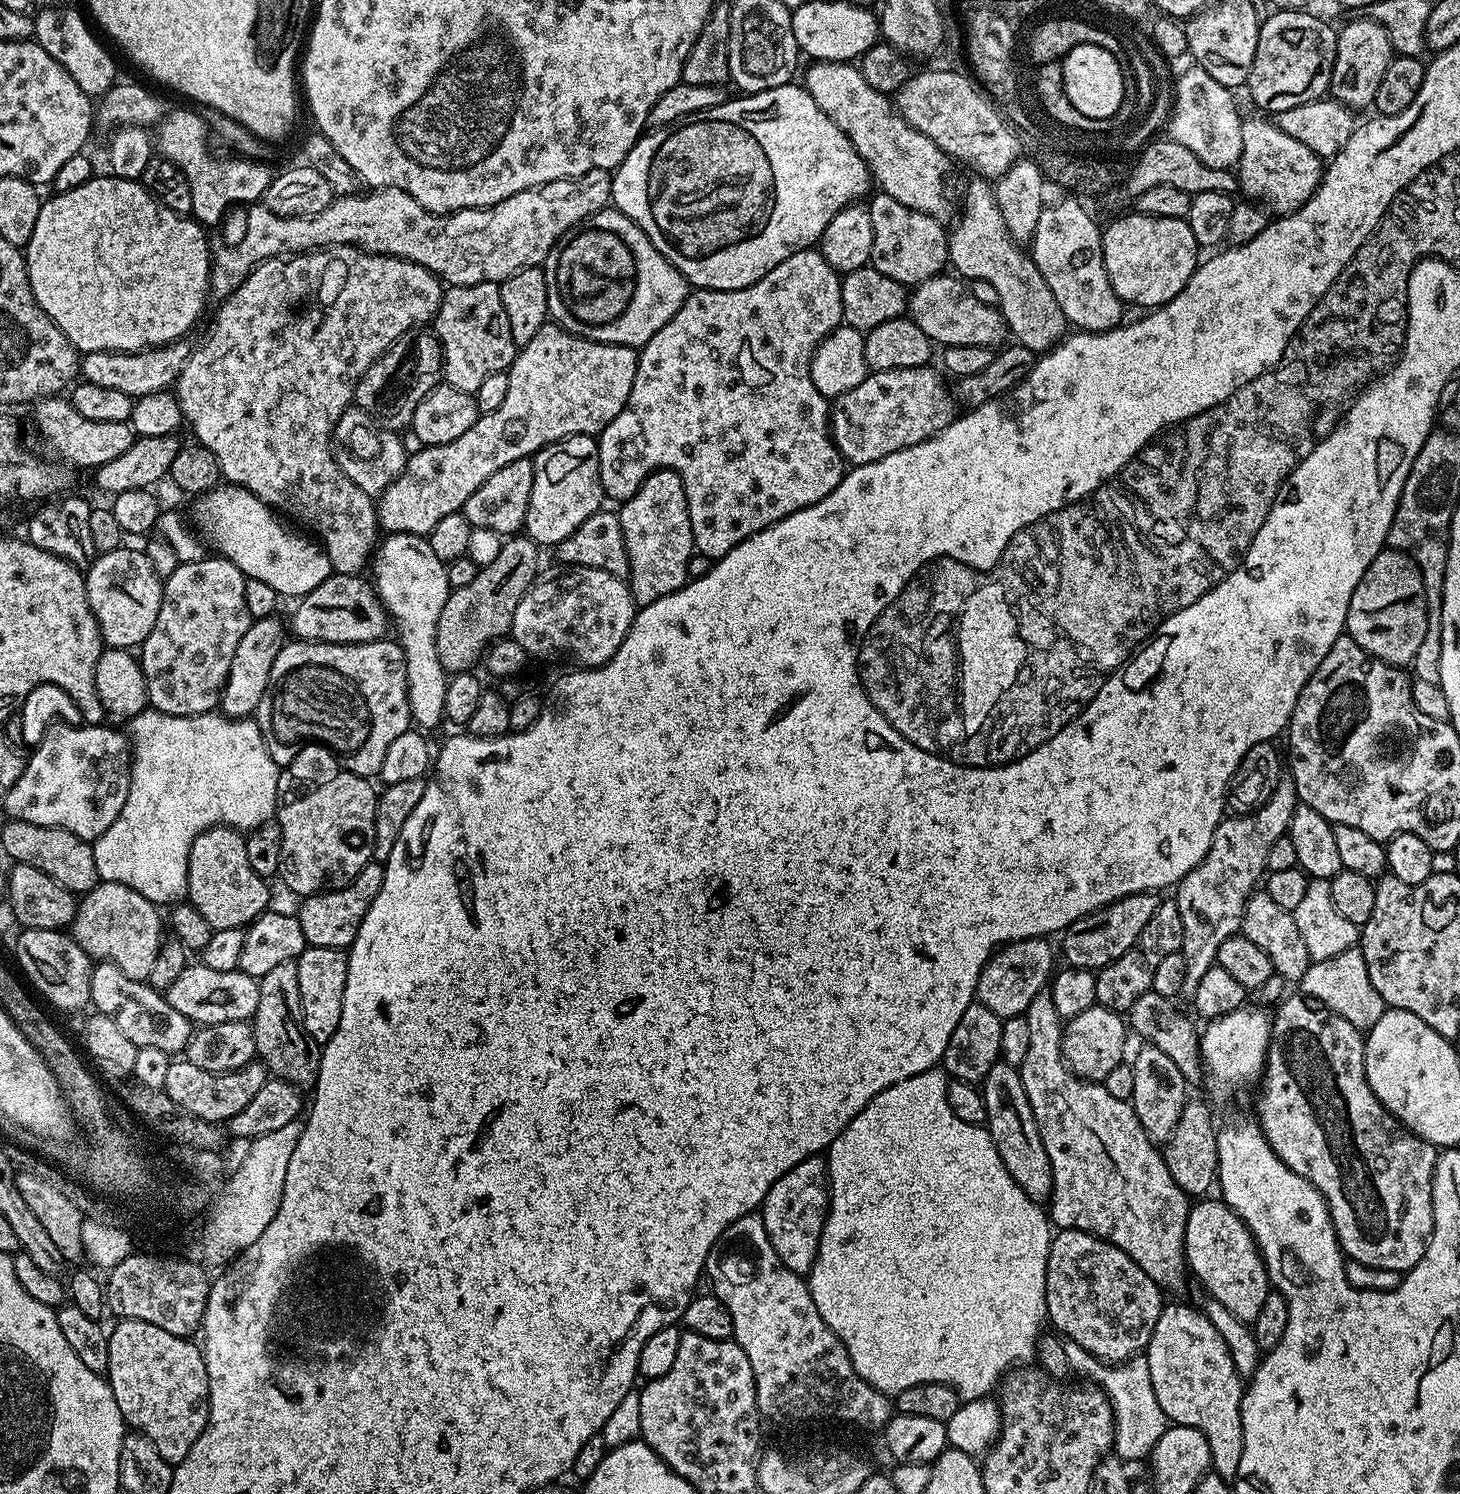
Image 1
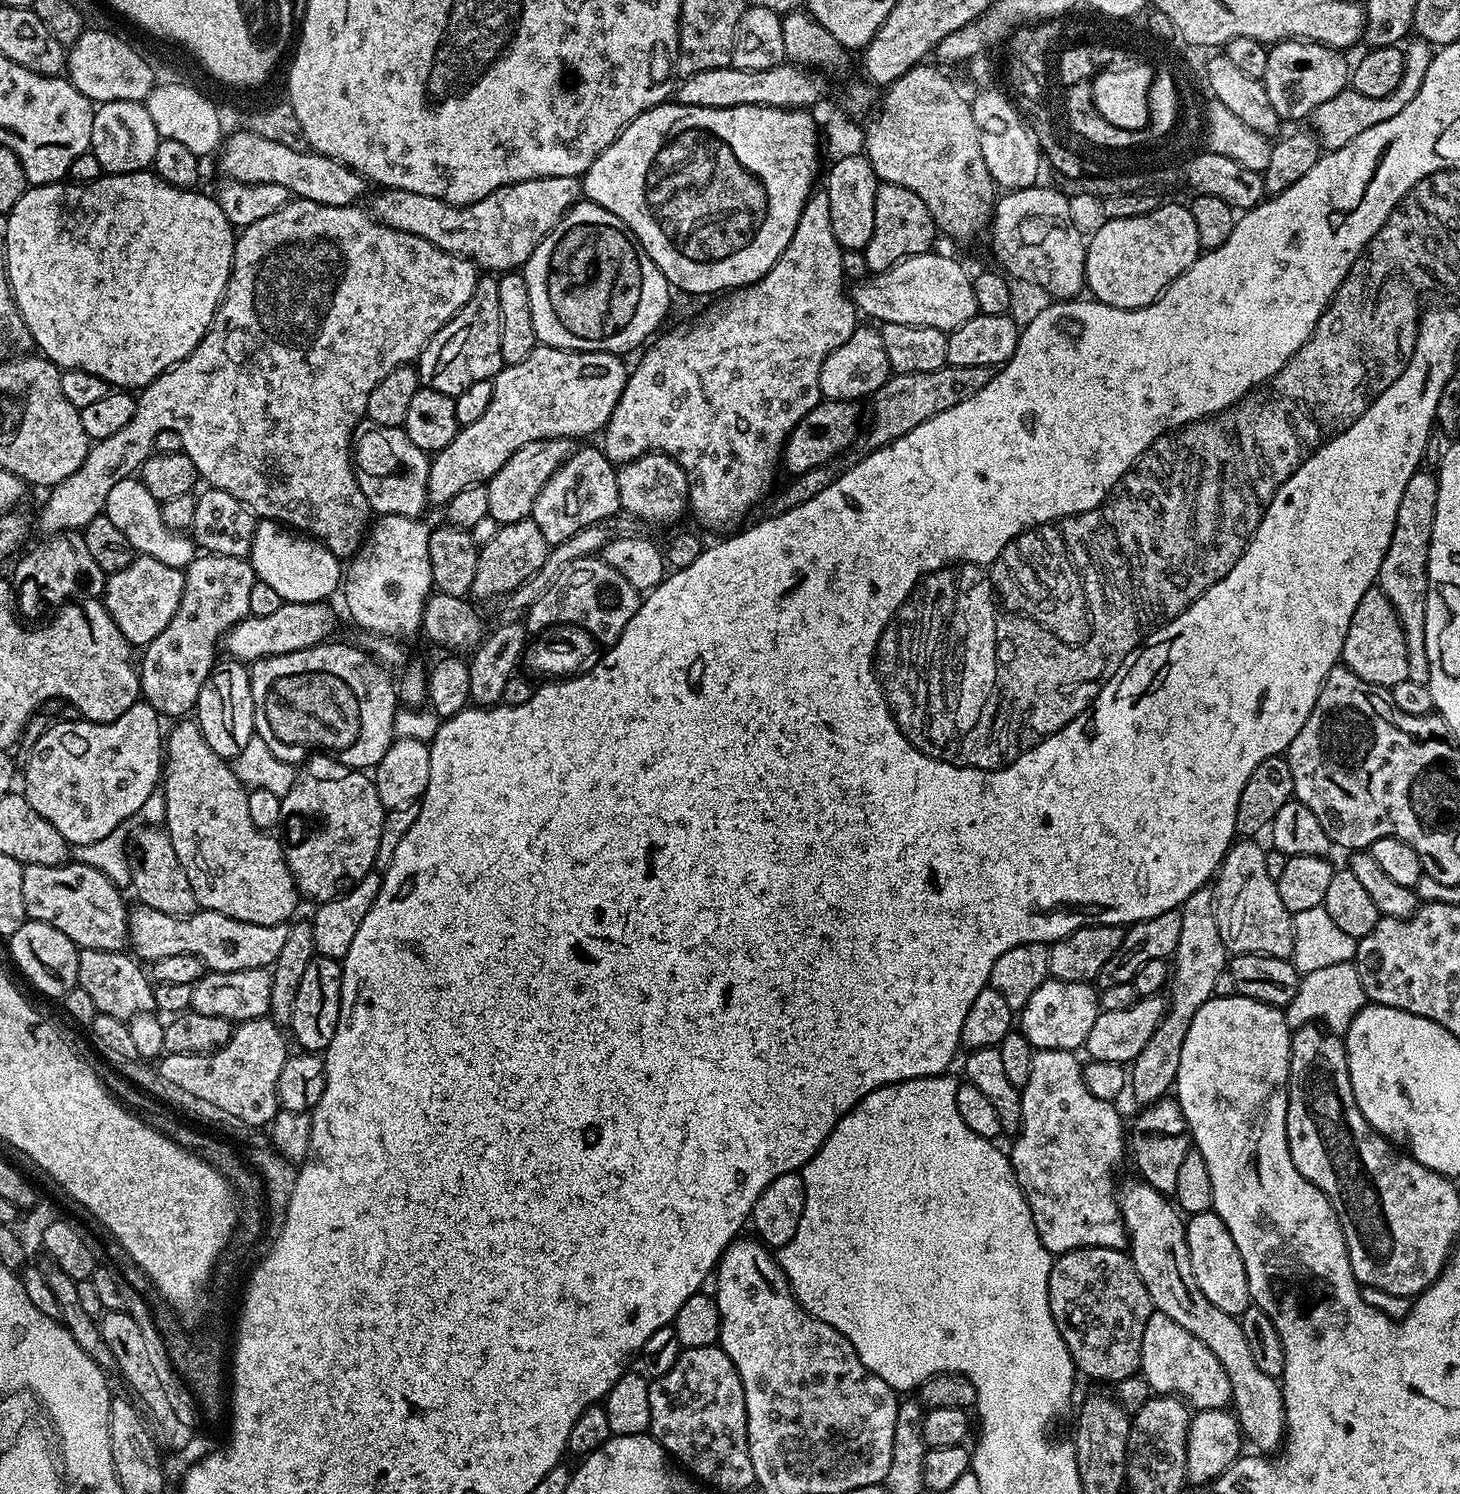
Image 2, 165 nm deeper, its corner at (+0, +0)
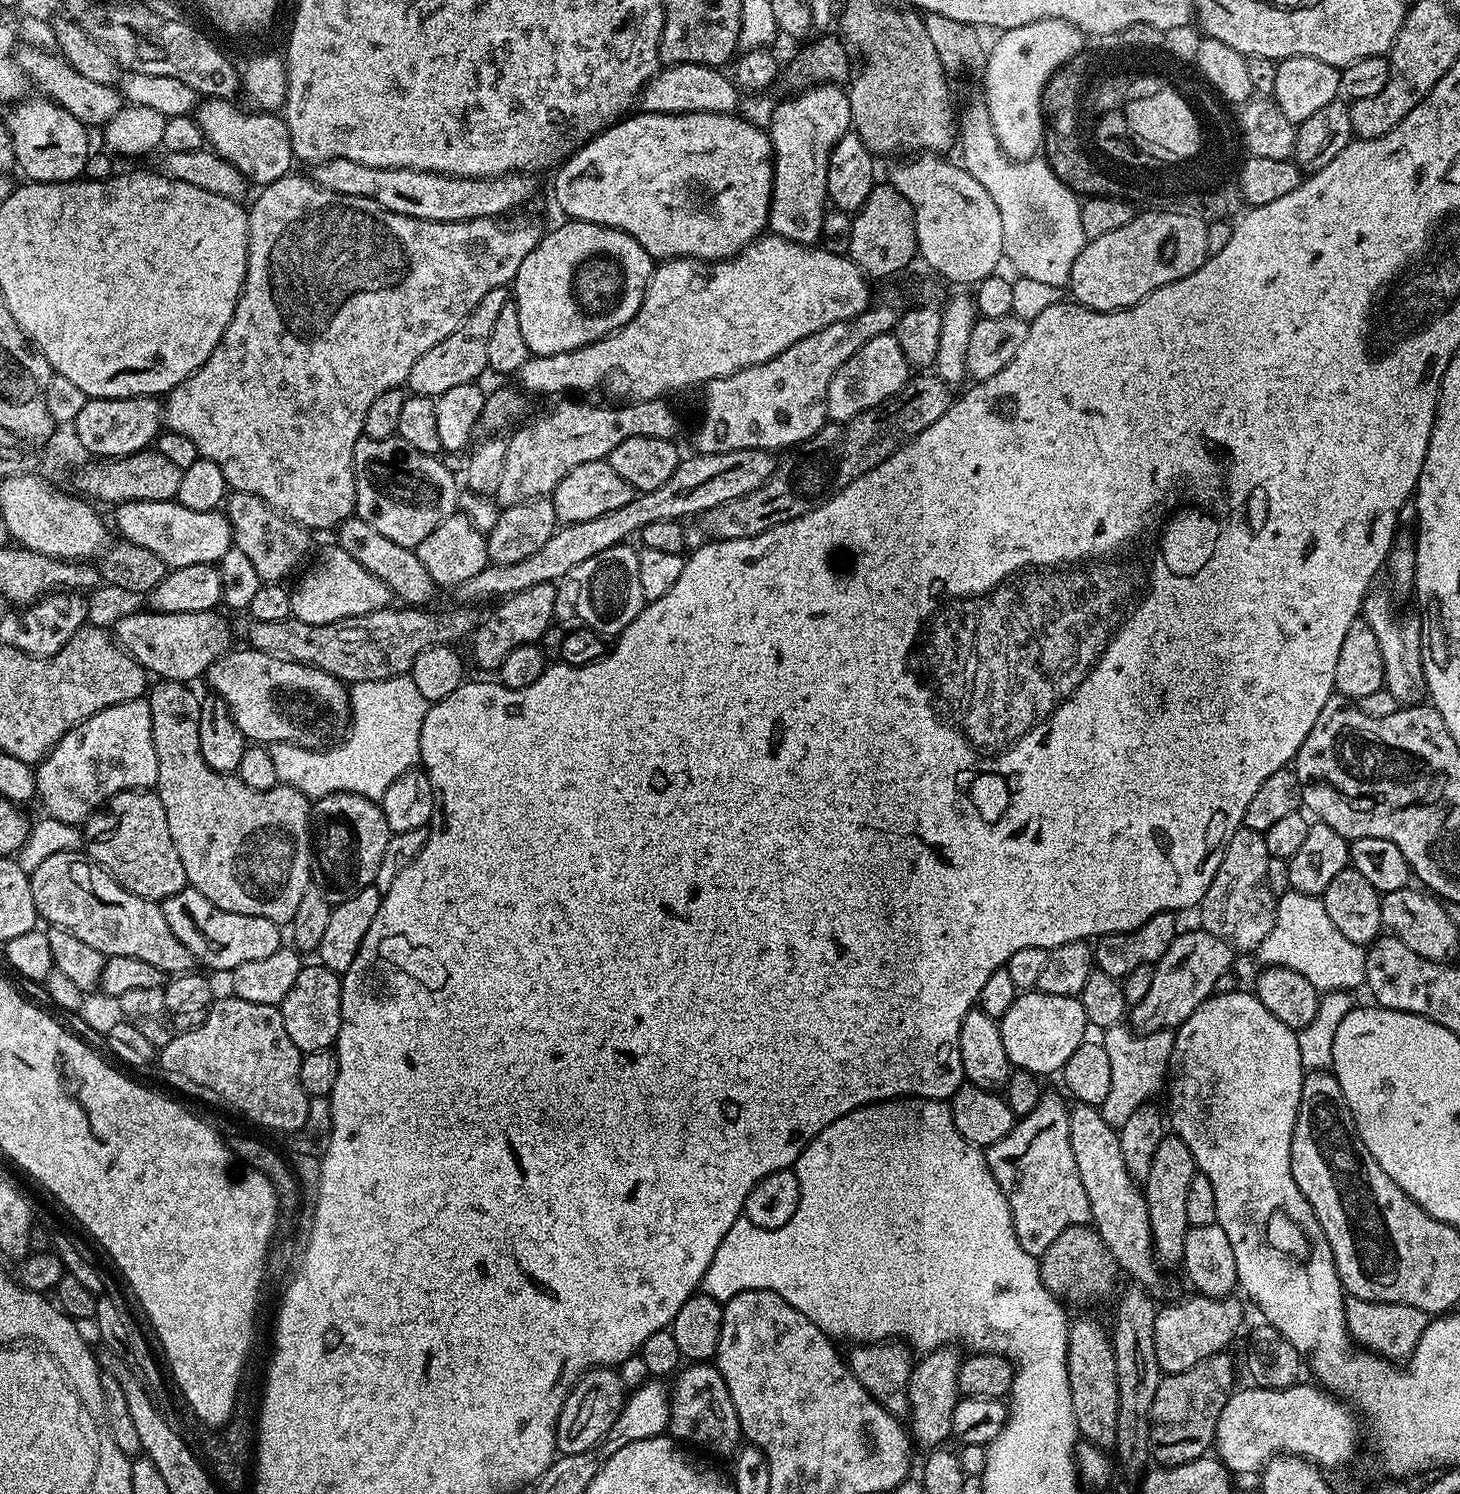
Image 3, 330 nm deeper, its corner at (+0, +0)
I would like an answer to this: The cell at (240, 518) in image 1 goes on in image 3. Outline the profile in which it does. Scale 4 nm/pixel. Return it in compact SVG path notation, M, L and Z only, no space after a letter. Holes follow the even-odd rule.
M331 546L304 573L299 573L300 581L291 585L292 616L302 622L325 624L338 622L342 618L354 618L358 614L370 614L382 610L393 603L391 589L370 570L363 568L346 550Z

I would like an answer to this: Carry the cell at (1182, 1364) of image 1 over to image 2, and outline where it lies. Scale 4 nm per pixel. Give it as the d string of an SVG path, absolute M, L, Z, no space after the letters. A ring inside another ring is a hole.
M1153 1311L1143 1331L1139 1371L1153 1393L1179 1396L1185 1404L1201 1412L1228 1408L1232 1403L1230 1378L1226 1378L1226 1370L1222 1370L1222 1362L1218 1362L1190 1330L1182 1330L1174 1318L1166 1318L1161 1312Z

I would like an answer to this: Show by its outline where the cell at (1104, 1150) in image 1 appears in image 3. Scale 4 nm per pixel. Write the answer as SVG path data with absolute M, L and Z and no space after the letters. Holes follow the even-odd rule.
M1041 1095L1038 1106L1030 1110L1030 1114L1019 1117L1013 1124L1010 1134L986 1149L988 1165L1002 1186L1002 1194L1006 1194L1006 1202L1010 1202L1010 1210L1014 1218L1014 1230L1018 1234L1018 1242L1022 1242L1022 1250L1026 1254L1040 1258L1050 1244L1067 1227L1082 1227L1091 1221L1090 1201L1085 1187L1079 1177L1078 1165L1070 1146L1069 1105L1064 1105L1065 1097Z

